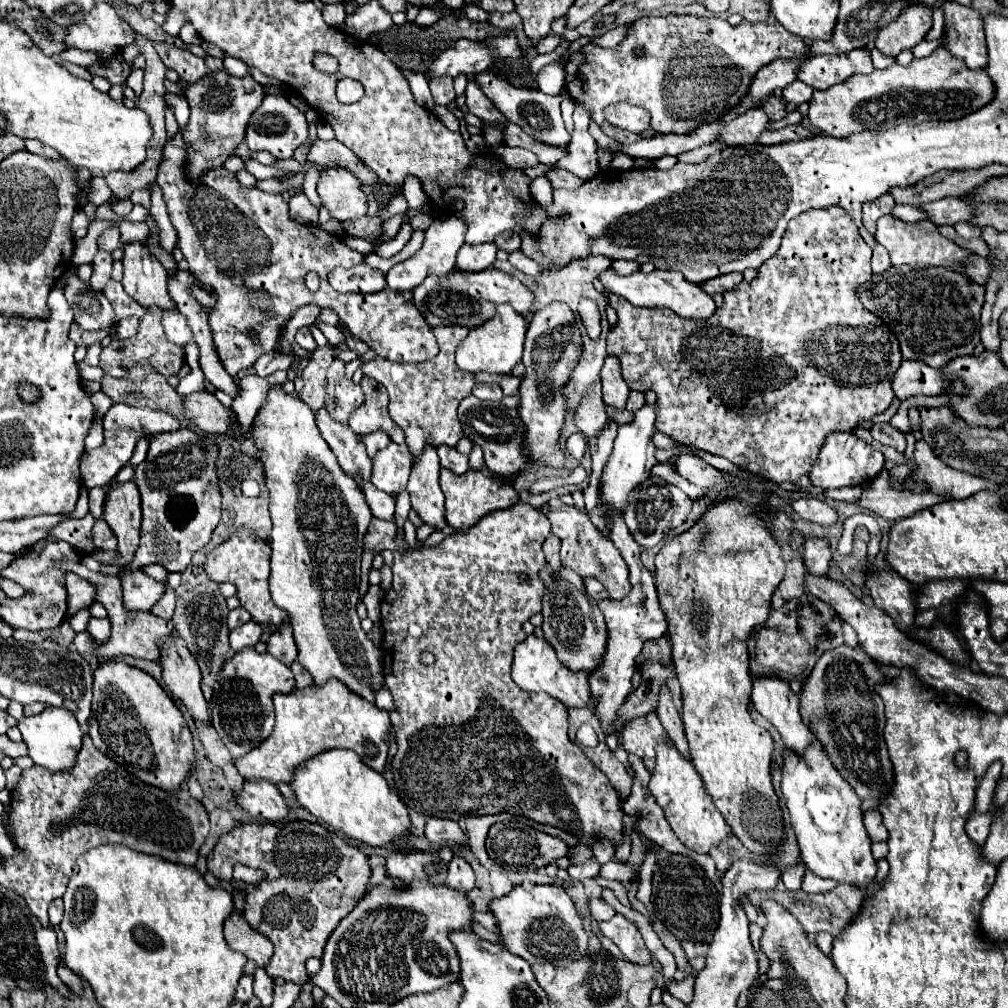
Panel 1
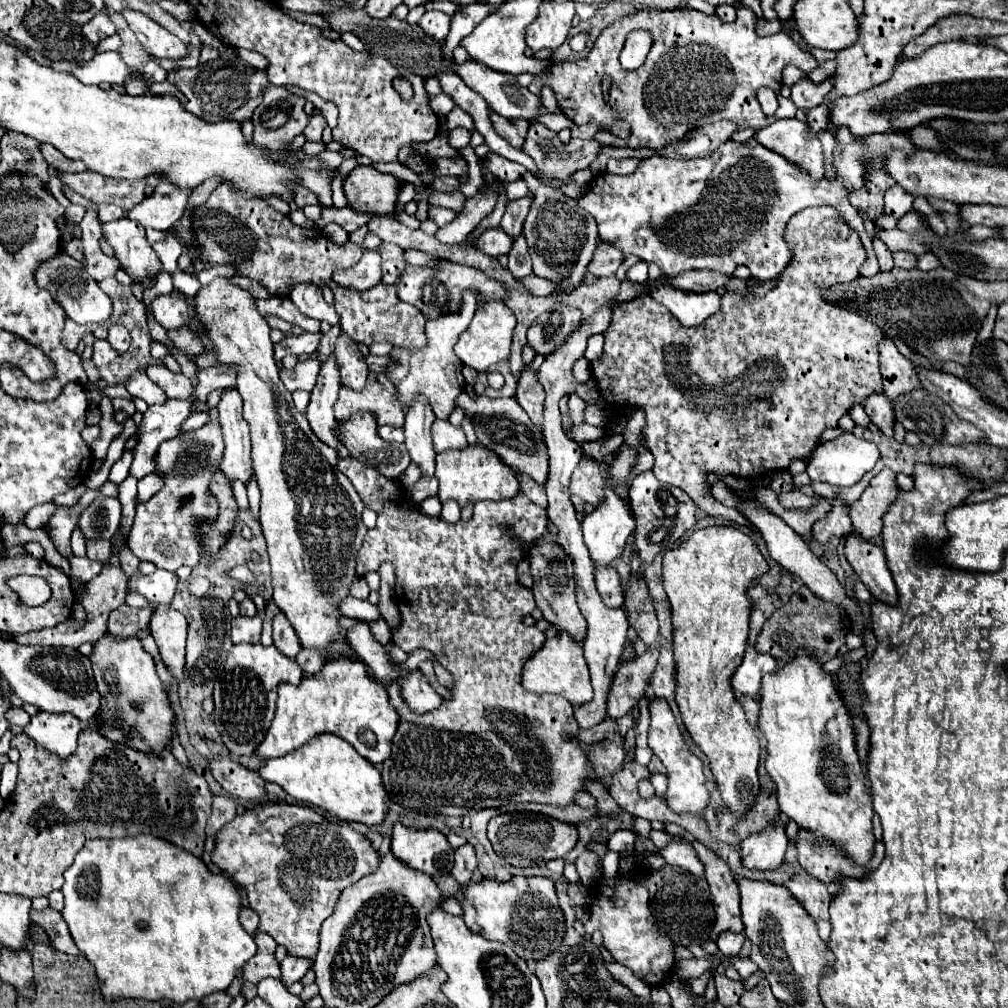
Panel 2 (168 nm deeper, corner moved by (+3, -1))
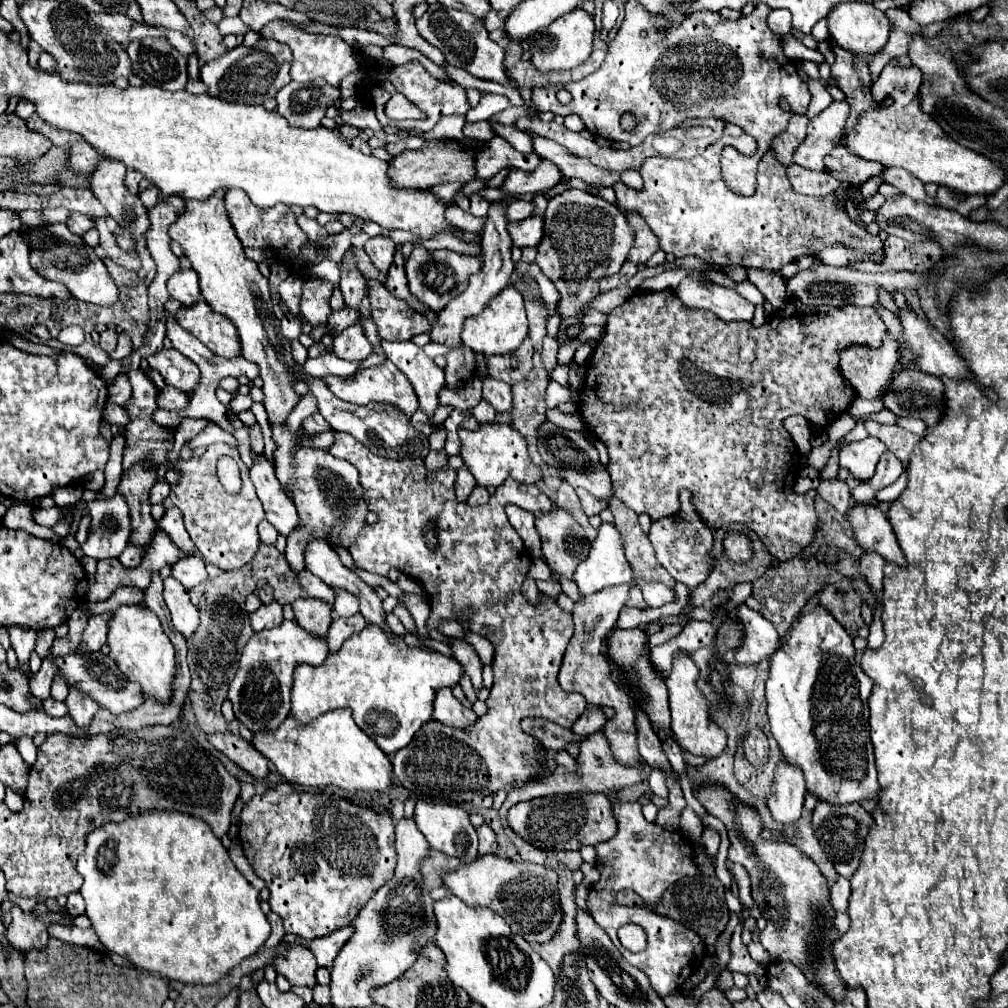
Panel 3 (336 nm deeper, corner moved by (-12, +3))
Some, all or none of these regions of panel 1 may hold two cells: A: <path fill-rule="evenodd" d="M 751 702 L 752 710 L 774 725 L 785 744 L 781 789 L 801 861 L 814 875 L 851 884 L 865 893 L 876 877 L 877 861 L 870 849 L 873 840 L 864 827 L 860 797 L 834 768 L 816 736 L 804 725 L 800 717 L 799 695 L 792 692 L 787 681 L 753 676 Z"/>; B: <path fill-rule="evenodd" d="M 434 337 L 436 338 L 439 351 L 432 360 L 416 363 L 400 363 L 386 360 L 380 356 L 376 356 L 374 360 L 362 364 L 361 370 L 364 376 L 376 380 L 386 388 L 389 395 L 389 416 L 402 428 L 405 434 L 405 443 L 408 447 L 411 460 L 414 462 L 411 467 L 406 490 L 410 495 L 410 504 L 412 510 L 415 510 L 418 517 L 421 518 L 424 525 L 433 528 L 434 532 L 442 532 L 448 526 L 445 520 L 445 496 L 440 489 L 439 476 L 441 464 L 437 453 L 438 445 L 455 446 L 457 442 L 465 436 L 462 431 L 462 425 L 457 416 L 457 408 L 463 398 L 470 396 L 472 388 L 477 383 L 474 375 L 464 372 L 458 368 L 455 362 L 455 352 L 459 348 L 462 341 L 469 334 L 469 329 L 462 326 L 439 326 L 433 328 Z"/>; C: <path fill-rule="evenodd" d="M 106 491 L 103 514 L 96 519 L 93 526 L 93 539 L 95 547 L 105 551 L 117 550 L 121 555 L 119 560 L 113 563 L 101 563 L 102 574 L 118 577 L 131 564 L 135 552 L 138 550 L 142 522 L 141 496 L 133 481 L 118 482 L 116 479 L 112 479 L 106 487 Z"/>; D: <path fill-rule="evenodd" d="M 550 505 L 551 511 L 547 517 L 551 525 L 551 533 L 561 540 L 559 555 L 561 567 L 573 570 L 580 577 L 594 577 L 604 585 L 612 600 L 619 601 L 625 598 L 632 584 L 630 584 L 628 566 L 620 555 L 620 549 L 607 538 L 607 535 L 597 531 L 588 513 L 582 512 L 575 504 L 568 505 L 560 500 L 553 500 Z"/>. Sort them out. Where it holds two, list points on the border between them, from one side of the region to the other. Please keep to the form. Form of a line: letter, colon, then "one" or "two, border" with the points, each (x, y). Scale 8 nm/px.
A: two, border (817, 741), (812, 743), (800, 756), (786, 749)
B: two, border (436, 447), (428, 446), (413, 461)
C: two, border (100, 517), (105, 521), (116, 539), (116, 549)
D: one

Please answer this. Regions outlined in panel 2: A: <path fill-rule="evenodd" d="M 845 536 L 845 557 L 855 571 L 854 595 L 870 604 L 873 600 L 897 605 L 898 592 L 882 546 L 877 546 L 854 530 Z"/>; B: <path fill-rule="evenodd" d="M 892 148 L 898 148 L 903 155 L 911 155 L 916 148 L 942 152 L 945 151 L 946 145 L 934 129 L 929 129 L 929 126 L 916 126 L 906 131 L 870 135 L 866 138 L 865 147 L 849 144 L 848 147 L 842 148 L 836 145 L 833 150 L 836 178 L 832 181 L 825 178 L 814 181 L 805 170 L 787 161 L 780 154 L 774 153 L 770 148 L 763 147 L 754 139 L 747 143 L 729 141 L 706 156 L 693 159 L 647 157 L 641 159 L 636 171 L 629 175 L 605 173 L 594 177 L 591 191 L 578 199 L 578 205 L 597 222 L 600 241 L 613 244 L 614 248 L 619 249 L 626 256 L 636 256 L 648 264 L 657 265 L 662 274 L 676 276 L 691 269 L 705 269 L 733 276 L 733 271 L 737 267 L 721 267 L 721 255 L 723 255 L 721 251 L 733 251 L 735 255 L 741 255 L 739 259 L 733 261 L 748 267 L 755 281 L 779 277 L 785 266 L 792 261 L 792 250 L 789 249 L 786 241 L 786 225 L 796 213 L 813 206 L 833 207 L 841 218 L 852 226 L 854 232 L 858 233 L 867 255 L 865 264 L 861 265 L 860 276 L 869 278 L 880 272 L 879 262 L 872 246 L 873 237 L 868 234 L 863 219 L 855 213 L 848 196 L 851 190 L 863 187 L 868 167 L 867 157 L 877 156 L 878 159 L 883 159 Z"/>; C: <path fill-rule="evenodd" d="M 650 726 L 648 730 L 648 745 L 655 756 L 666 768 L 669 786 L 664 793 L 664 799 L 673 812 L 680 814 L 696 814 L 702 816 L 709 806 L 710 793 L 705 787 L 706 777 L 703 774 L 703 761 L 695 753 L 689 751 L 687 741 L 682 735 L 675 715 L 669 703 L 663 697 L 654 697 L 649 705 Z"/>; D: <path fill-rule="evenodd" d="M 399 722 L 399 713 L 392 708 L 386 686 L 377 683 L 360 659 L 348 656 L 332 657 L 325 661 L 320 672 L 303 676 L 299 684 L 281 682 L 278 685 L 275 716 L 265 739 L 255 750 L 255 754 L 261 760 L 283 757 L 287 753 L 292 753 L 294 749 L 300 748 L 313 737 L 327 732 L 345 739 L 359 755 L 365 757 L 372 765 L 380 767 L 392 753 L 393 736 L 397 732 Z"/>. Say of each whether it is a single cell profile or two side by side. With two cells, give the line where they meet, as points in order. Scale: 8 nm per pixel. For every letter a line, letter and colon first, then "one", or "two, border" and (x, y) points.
A: two, border (856, 579), (869, 590), (873, 599)
B: one
C: one
D: one

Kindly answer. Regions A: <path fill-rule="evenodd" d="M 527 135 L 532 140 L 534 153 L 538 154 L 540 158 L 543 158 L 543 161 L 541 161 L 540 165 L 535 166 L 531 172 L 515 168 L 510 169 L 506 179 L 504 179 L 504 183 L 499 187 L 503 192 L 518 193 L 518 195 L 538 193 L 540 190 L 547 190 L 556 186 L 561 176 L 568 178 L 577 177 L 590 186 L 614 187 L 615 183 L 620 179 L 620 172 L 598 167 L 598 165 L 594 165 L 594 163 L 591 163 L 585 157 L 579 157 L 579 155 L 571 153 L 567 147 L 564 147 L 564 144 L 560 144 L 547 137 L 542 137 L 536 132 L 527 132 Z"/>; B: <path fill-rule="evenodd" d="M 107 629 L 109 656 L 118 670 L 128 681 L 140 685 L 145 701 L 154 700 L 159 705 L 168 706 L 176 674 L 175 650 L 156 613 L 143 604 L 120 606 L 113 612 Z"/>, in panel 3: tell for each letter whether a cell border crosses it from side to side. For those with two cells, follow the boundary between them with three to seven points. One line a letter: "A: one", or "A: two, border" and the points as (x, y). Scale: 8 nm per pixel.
A: two, border (543, 160), (549, 160), (562, 175)
B: one

